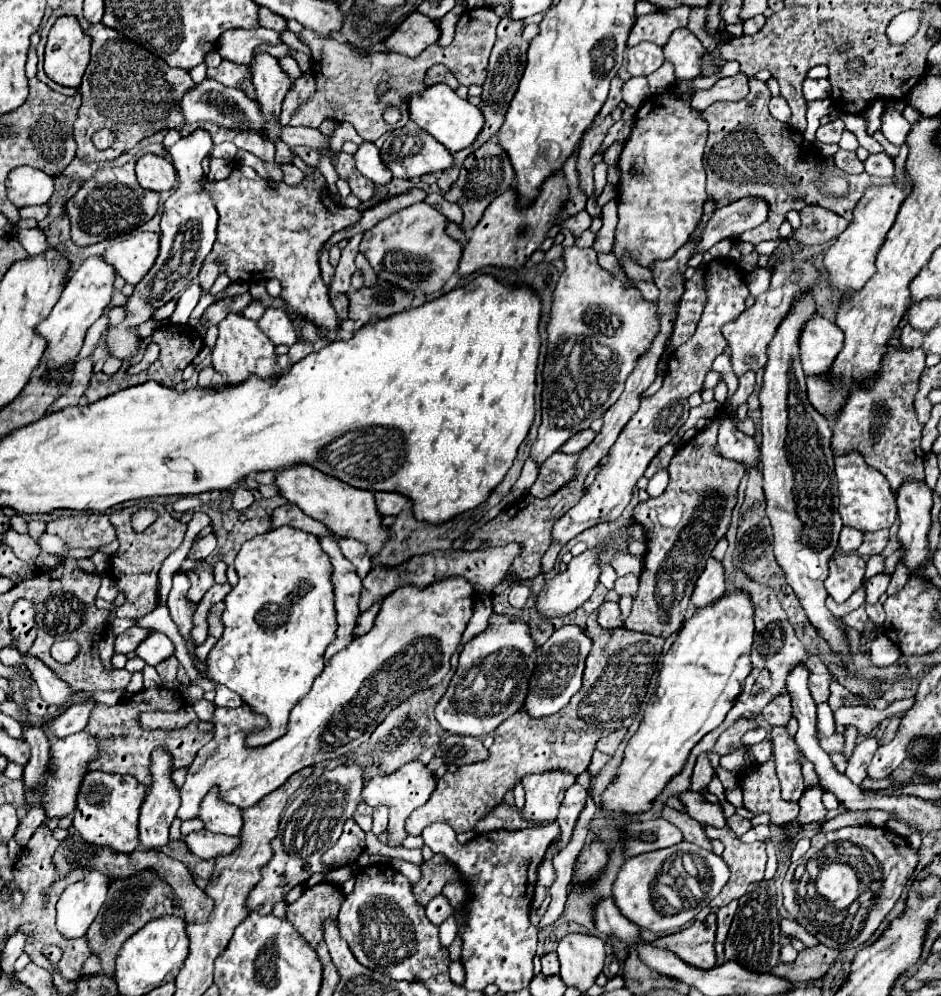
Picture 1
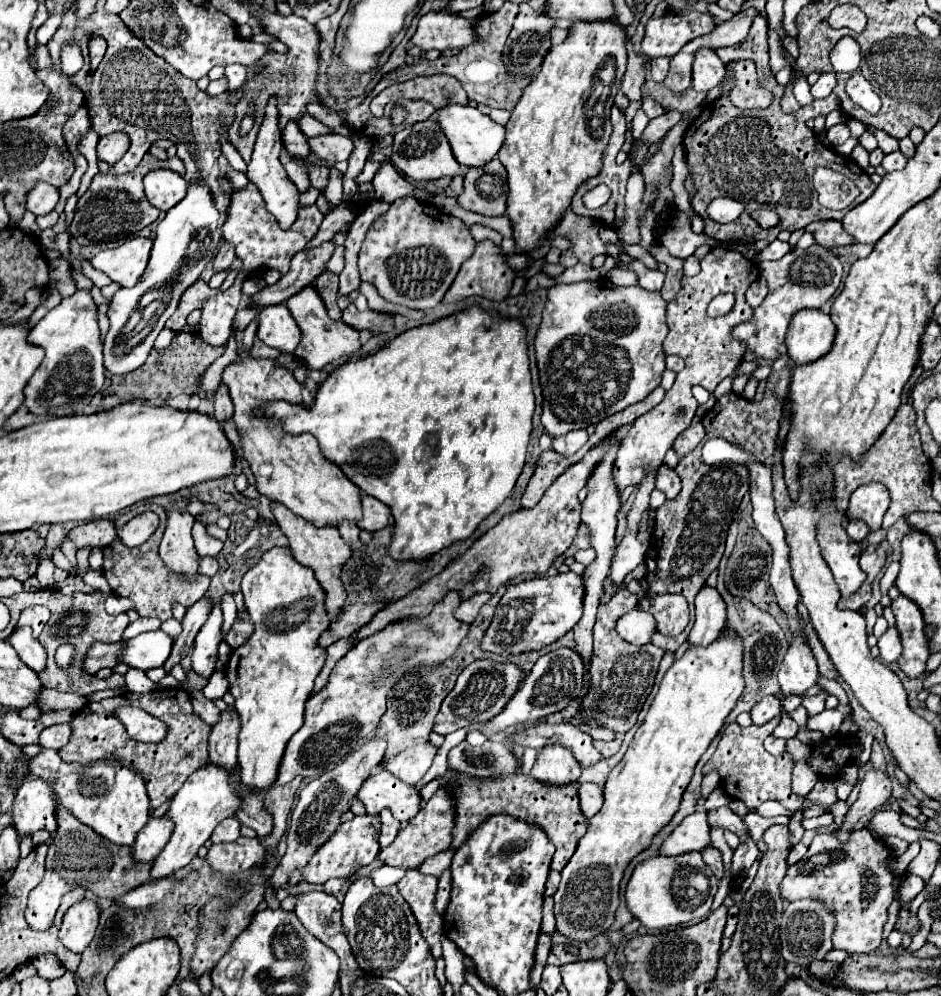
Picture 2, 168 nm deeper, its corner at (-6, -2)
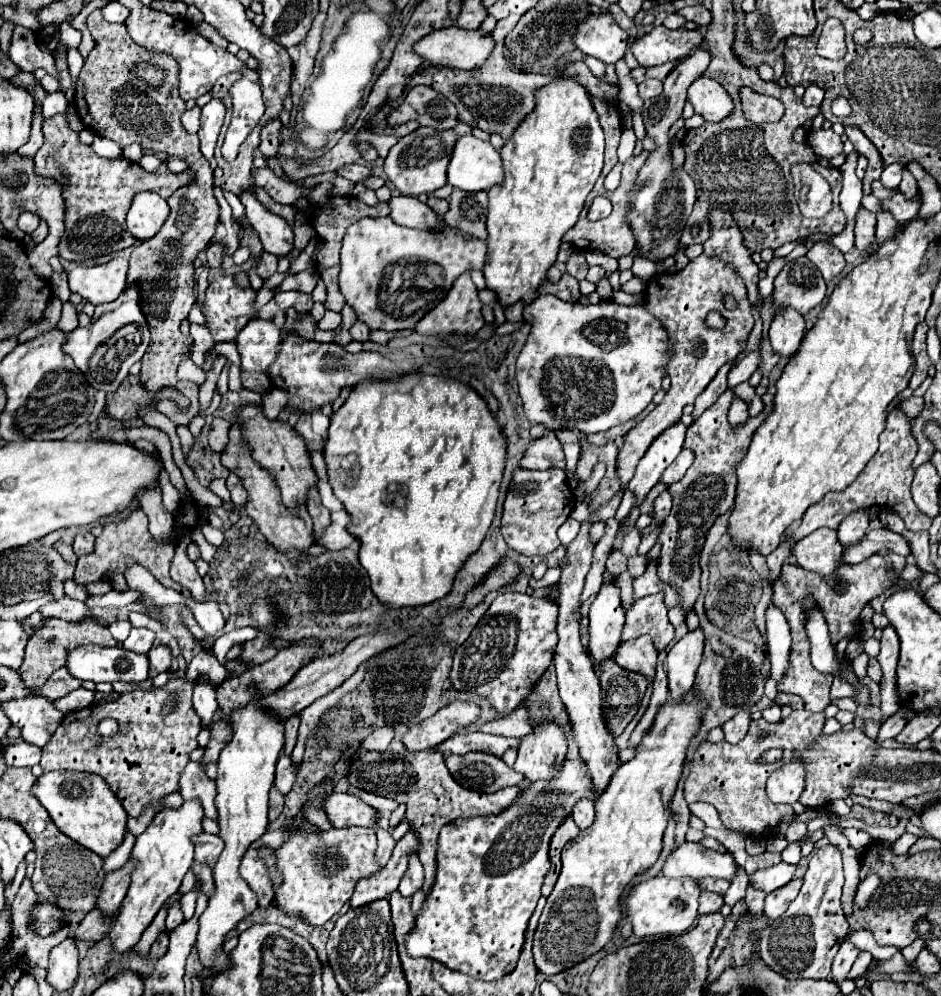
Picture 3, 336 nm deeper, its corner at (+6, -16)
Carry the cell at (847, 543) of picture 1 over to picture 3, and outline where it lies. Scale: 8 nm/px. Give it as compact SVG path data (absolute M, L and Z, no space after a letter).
M861 508L861 510L855 510L851 512L839 526L839 542L843 546L847 544L857 544L865 532L867 532L867 526L869 526L869 512L867 508Z

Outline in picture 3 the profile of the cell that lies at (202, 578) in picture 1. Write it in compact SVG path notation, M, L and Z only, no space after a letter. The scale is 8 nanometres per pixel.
M165 646L151 648L151 652L147 654L147 658L149 658L149 674L151 676L167 672L167 668L171 666L171 660L173 660L169 648L165 648Z

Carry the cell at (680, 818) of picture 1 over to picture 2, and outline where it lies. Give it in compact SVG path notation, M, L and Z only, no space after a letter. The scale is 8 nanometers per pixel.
M707 846L707 850L703 850L703 860L705 864L713 870L713 874L717 878L723 876L723 860L721 860L721 852L715 846Z

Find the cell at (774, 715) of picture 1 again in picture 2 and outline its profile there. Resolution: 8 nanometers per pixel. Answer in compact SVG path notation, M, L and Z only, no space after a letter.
M767 696L753 706L753 710L751 710L753 724L765 724L765 722L777 718L781 712L783 712L781 700L777 696Z

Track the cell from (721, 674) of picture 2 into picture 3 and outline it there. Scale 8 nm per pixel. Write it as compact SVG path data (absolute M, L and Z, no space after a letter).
M697 628L695 632L689 632L685 638L681 638L669 650L667 660L665 660L665 670L669 676L671 700L667 700L667 704L659 710L651 732L647 732L643 736L641 744L637 746L637 756L633 760L621 764L619 772L615 772L615 776L611 778L607 790L603 794L599 794L599 798L595 802L593 826L589 830L583 830L573 842L569 842L565 846L565 850L561 854L563 868L559 874L559 880L557 880L551 896L547 898L547 904L539 918L539 926L533 936L533 960L535 960L537 972L541 972L545 976L559 974L559 972L587 960L589 956L599 952L605 944L609 944L613 940L613 934L615 934L617 924L623 914L619 900L621 900L625 888L631 884L631 880L639 872L649 870L657 862L657 858L661 854L663 832L671 818L669 802L673 800L677 782L681 778L681 768L685 762L687 746L689 746L693 734L701 726L701 714L705 708L703 704L697 702L693 692L689 692L693 688L693 680L695 680L695 672L697 672L701 654L703 654L701 628Z

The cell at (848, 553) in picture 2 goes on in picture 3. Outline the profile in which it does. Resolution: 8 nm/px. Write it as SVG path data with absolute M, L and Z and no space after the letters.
M819 528L817 532L799 540L793 546L791 554L793 554L797 566L801 566L809 572L827 576L841 566L843 546L837 540L837 530Z

